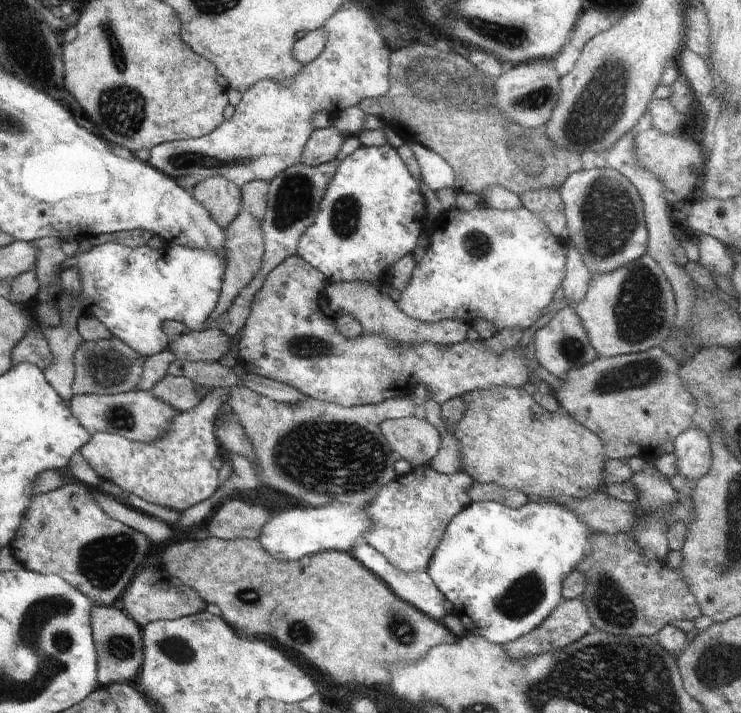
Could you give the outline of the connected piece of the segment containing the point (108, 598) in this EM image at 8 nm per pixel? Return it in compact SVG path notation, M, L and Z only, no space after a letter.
M64 483L60 488L34 495L22 518L22 526L16 532L14 540L8 544L8 548L12 557L18 560L24 569L43 575L60 576L70 586L78 588L84 596L88 596L95 605L112 606L121 598L149 557L151 543L142 532L110 518L88 491L89 488L84 484Z

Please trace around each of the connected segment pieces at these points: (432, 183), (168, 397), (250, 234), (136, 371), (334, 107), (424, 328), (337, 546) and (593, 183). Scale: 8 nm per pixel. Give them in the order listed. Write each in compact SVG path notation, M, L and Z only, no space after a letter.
M409 140L408 148L420 166L422 180L428 184L432 192L454 189L454 170L450 165L429 148Z
M170 374L156 382L148 394L170 404L174 410L178 410L180 413L192 410L202 402L200 394L196 392L196 384L192 380Z
M242 209L240 214L236 216L236 220L232 220L232 224L226 228L225 236L226 242L224 242L224 246L226 246L227 257L226 272L224 272L224 280L218 296L216 308L214 308L214 311L210 314L203 329L217 326L216 319L219 318L219 316L225 316L230 306L232 306L234 298L238 296L238 292L244 290L244 286L248 286L248 282L260 272L258 268L262 266L264 243L261 223L258 222L248 210Z
M109 335L108 338L84 341L74 352L74 382L72 394L76 395L115 395L133 391L142 378L142 358L136 350L132 350L120 338Z
M360 4L336 11L323 26L326 30L326 46L324 50L292 80L292 86L282 86L274 80L256 81L256 84L242 94L240 103L235 106L232 119L225 120L212 134L182 142L168 142L154 146L150 150L148 165L152 165L162 174L170 178L194 176L197 182L224 176L226 180L241 187L252 180L268 180L282 174L286 168L301 162L300 158L310 134L314 132L312 118L320 112L329 115L340 115L346 108L357 106L366 98L380 98L390 88L390 64L392 52L382 34L372 20L372 14Z
M336 282L329 283L325 288L325 297L335 316L350 314L354 320L360 322L363 334L382 334L396 344L420 344L420 342L434 342L434 344L458 344L466 340L466 332L471 326L469 321L452 318L438 320L438 322L422 322L416 318L406 316L396 301L388 294L391 283L372 284L372 282Z
M334 506L290 508L285 512L270 515L270 520L262 526L257 540L260 546L278 562L300 560L303 556L311 556L324 551L350 552L360 540L364 541L364 534L372 528L372 522L365 511L353 512L349 508L334 508Z
M606 167L572 173L562 183L560 196L568 226L566 274L561 287L564 298L574 307L584 300L594 274L616 270L647 253L648 231L640 194L617 170Z

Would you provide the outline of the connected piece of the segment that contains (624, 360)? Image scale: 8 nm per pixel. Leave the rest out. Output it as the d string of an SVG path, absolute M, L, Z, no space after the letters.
M662 347L608 358L598 357L586 366L570 370L562 386L554 389L553 396L570 418L602 440L604 458L627 461L638 457L655 462L664 454L673 454L676 437L694 425L692 416L698 408L698 402L680 380L678 370L681 365L670 354L666 354Z

